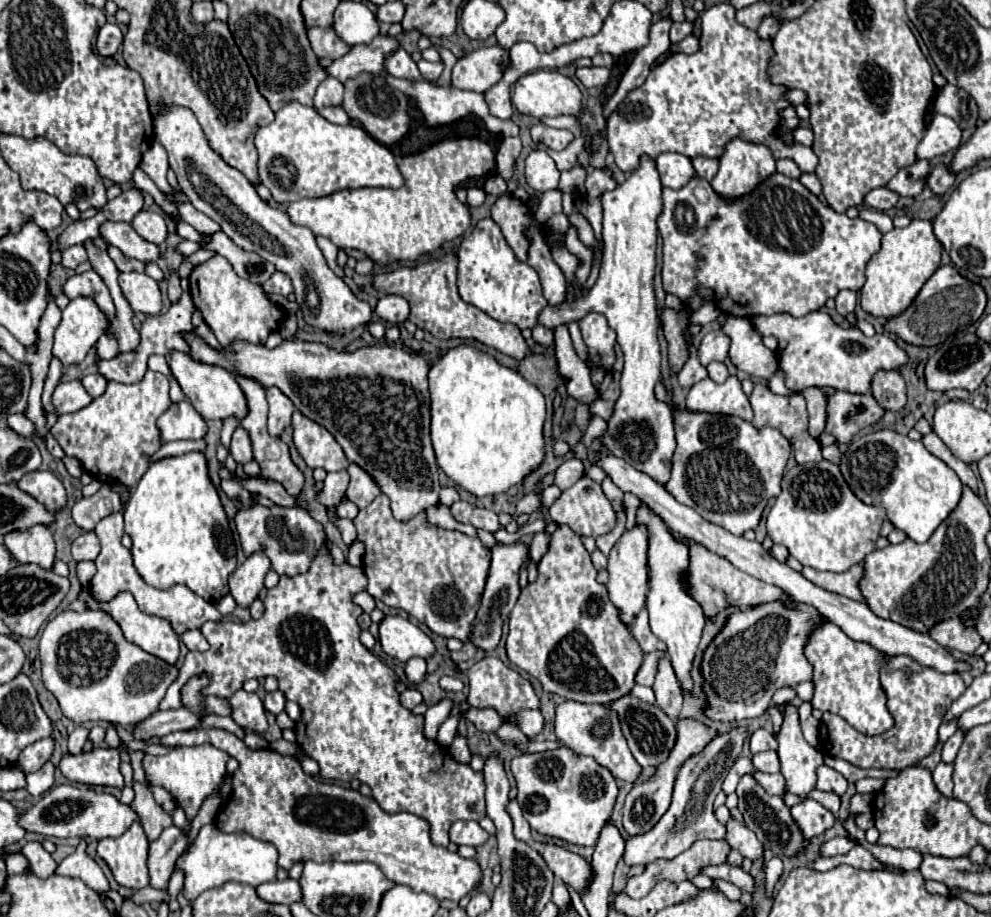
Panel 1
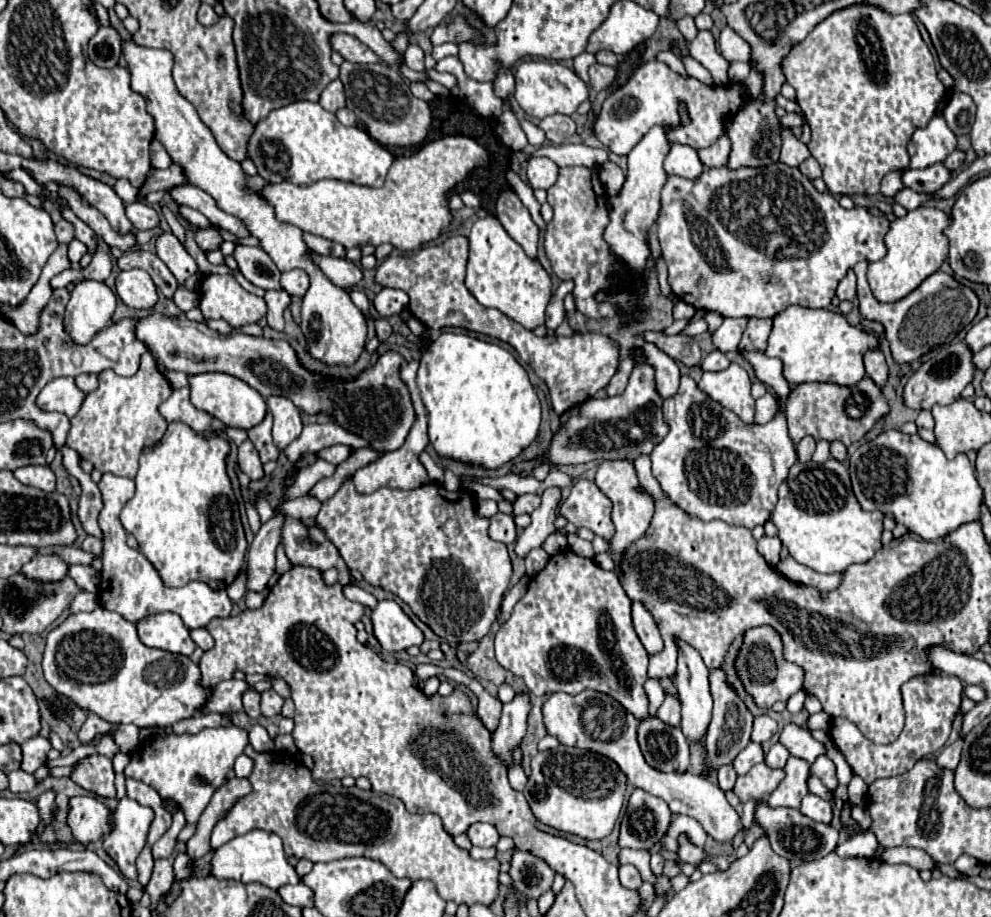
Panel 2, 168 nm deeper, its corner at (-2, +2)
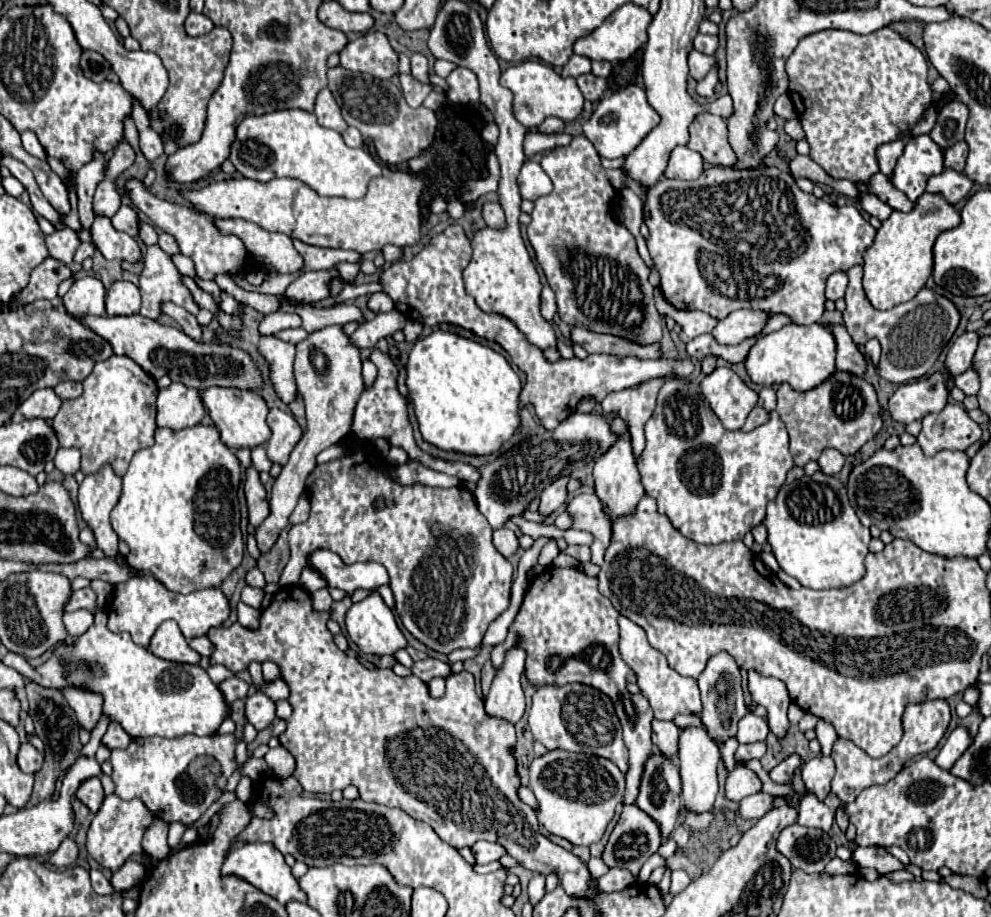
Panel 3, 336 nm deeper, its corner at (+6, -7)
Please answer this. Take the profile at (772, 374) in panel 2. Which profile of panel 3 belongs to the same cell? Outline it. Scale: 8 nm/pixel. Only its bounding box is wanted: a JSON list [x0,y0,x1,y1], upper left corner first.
[638,377,794,543]

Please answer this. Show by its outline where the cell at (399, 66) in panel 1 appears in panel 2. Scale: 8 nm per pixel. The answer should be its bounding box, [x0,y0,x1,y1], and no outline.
[404,44,424,72]

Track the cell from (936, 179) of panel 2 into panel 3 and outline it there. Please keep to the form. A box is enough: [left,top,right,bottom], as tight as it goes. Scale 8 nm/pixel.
[926,169,972,203]

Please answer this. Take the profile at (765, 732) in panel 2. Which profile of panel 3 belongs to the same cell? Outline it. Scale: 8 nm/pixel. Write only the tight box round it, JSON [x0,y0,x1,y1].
[738,713,768,743]

